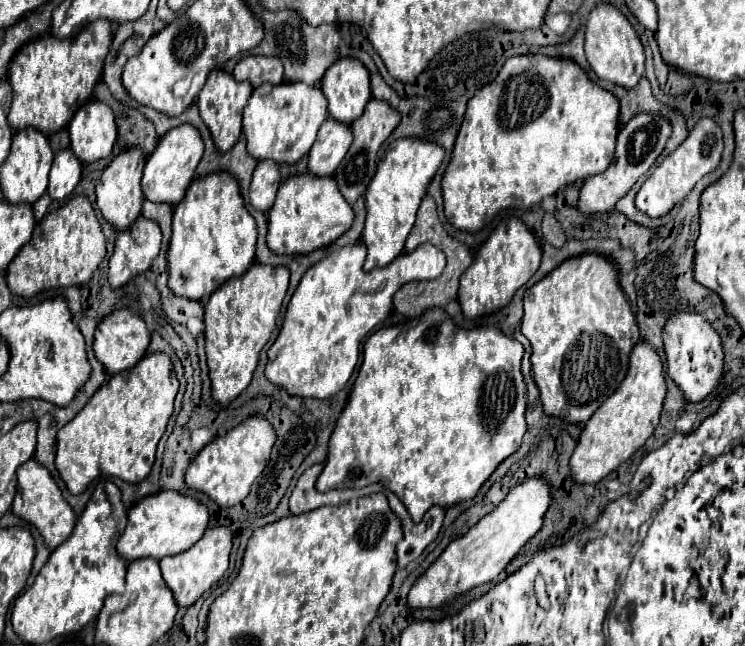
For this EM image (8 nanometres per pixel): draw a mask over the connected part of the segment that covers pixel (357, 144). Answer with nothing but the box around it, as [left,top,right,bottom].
[334,98,400,204]

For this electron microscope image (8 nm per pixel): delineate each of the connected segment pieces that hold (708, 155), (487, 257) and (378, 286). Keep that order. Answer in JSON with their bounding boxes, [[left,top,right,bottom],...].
[[636,118,722,218],[460,218,542,318],[266,242,446,398]]

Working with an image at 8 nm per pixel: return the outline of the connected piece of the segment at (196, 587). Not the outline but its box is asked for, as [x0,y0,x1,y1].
[160,526,232,606]

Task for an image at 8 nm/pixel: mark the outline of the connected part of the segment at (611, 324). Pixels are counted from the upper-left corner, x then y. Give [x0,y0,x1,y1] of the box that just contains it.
[522,254,640,424]

